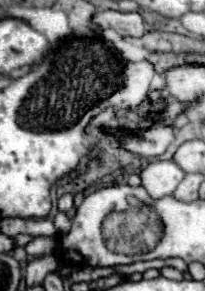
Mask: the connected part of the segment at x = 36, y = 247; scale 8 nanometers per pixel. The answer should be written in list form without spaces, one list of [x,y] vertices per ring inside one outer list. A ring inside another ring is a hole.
[[[36,237],[24,249],[26,249],[28,255],[40,257],[40,255],[50,255],[54,251],[54,245],[56,245],[56,241],[50,239],[50,237]]]

